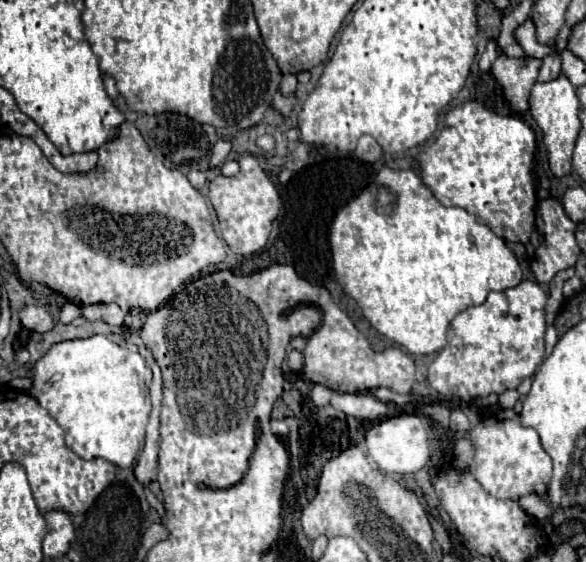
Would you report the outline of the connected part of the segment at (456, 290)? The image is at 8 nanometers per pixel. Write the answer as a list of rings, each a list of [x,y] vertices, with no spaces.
[[[383,164],[383,168],[377,172],[375,180],[369,184],[369,188],[365,188],[355,200],[351,200],[347,206],[343,206],[333,222],[331,222],[331,230],[329,230],[329,242],[331,242],[331,256],[333,256],[333,270],[337,274],[337,282],[343,286],[343,290],[359,304],[363,316],[371,322],[371,326],[381,332],[383,336],[391,338],[393,342],[405,346],[411,354],[435,354],[445,346],[445,334],[447,328],[451,324],[451,320],[469,308],[469,302],[473,306],[483,304],[483,300],[487,298],[489,292],[497,290],[505,290],[505,288],[513,288],[521,282],[521,268],[519,262],[515,258],[515,254],[507,248],[505,240],[499,238],[489,226],[479,224],[467,210],[459,208],[459,206],[443,206],[431,192],[431,188],[427,188],[421,180],[421,176],[417,176],[413,170],[391,170],[389,166]]]

